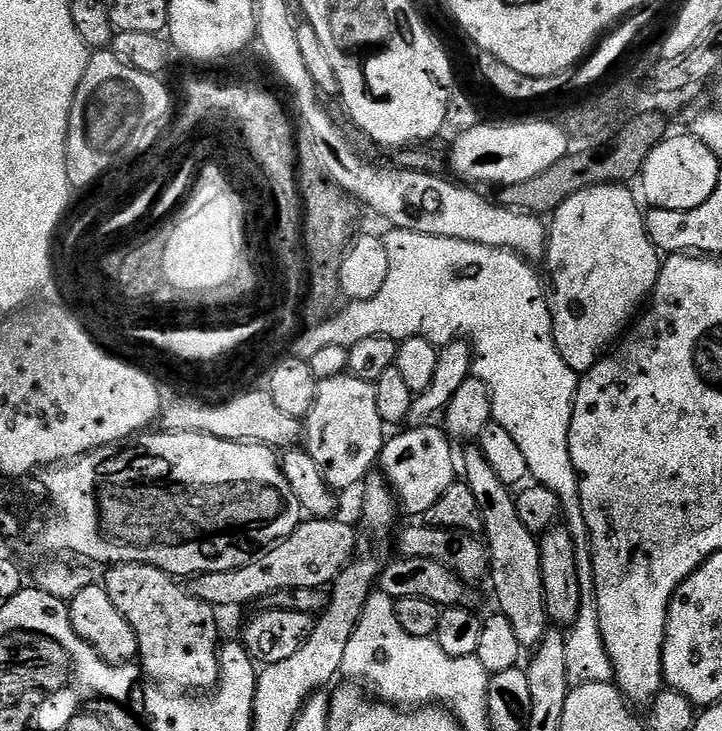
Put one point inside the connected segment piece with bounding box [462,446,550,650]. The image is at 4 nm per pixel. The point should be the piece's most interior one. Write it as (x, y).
(513, 550)

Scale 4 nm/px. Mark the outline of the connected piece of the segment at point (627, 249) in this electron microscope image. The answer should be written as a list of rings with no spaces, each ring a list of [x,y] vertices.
[[[599,184],[578,190],[578,194],[566,198],[566,202],[562,202],[562,206],[558,206],[550,216],[546,280],[550,285],[547,298],[554,326],[554,342],[558,346],[558,354],[562,354],[562,362],[577,374],[589,372],[625,335],[630,321],[645,307],[658,282],[662,256],[646,234],[645,213],[640,212],[641,201],[630,189],[622,184]]]

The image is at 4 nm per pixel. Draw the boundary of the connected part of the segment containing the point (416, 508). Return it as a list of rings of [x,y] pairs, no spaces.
[[[408,426],[396,437],[385,439],[379,467],[396,494],[399,507],[412,516],[423,517],[458,480],[458,456],[452,453],[453,441],[440,426]]]

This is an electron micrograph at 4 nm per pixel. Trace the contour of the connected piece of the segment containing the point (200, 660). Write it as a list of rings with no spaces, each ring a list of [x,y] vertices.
[[[126,562],[114,564],[107,569],[102,577],[102,583],[106,594],[110,594],[110,602],[118,609],[118,614],[130,622],[134,634],[138,638],[139,663],[143,671],[148,672],[153,681],[161,685],[173,684],[173,689],[183,690],[188,694],[200,694],[205,690],[215,689],[220,681],[220,654],[218,645],[220,640],[220,628],[216,625],[217,609],[211,604],[202,602],[183,583],[178,582],[177,577],[169,576],[160,568],[138,562]]]

